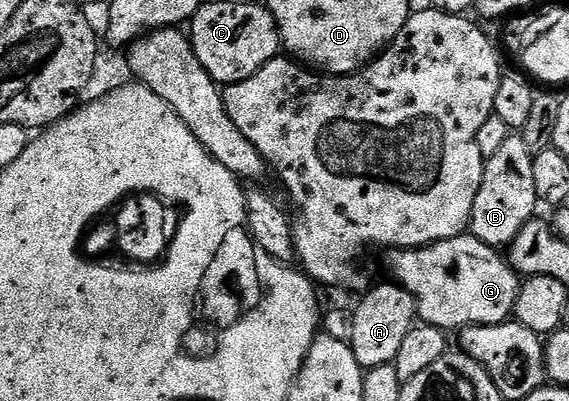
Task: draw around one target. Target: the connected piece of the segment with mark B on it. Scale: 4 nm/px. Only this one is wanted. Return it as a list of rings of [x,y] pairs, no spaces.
[[[509,137],[500,151],[486,160],[481,189],[473,201],[470,234],[496,249],[506,248],[519,236],[523,226],[536,214],[537,200],[533,189],[533,157],[521,137]]]

